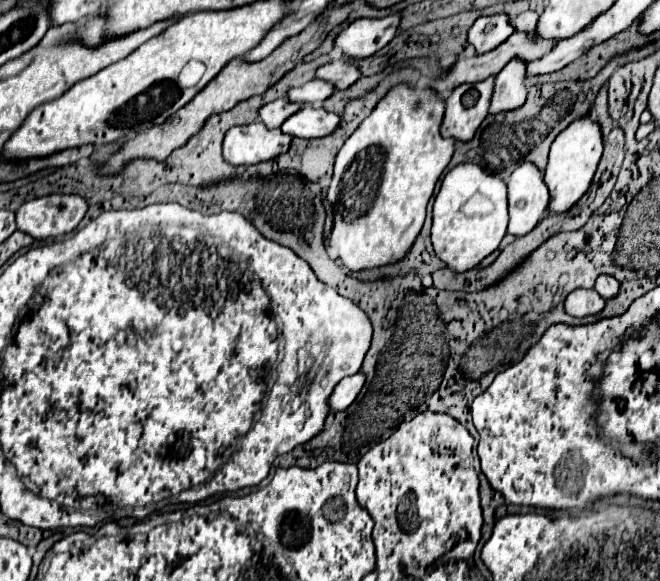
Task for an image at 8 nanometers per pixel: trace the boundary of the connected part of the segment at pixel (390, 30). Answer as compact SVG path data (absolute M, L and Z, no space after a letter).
M396 14L386 18L358 18L334 38L334 46L348 58L368 58L394 38L398 22L400 16Z

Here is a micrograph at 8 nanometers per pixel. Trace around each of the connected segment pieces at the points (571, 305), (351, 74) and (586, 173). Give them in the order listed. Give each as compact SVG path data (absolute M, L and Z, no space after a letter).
M574 290L566 296L566 302L564 302L564 310L570 314L570 316L588 316L588 314L596 314L604 308L604 298L600 298L600 294L596 290Z
M334 60L330 64L324 64L316 70L314 78L320 78L320 80L326 80L330 84L334 84L336 90L344 90L348 88L350 84L354 84L362 74L358 72L356 66L344 62L344 60Z
M588 114L576 118L566 130L562 130L556 136L556 140L552 142L548 166L544 172L544 180L550 190L552 212L566 212L588 190L592 176L596 172L596 166L600 162L600 156L602 156L602 148L604 148L604 140L602 140L600 124L594 122Z

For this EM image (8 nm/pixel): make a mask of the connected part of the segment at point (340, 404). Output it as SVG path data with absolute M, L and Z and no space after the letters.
M358 372L354 376L348 376L344 380L340 380L334 388L334 392L328 396L328 408L330 410L346 410L358 396L360 388L364 384L364 374Z

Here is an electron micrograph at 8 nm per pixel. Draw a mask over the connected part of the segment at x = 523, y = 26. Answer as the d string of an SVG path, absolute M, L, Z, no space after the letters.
M522 12L518 14L516 18L512 18L512 24L516 26L518 32L534 32L536 30L536 24L538 24L538 14L536 12Z

